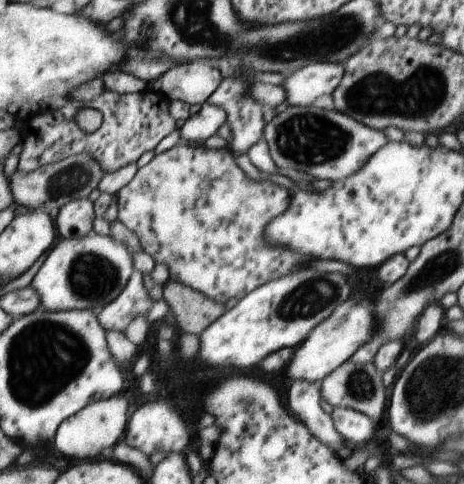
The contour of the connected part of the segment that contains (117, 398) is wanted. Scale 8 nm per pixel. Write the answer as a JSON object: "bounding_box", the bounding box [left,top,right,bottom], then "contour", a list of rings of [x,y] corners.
{"bounding_box":[54,393,129,460],"contour":[[[123,393],[87,405],[58,428],[54,449],[79,460],[97,460],[105,450],[114,448],[126,433],[129,424],[129,402]]]}

